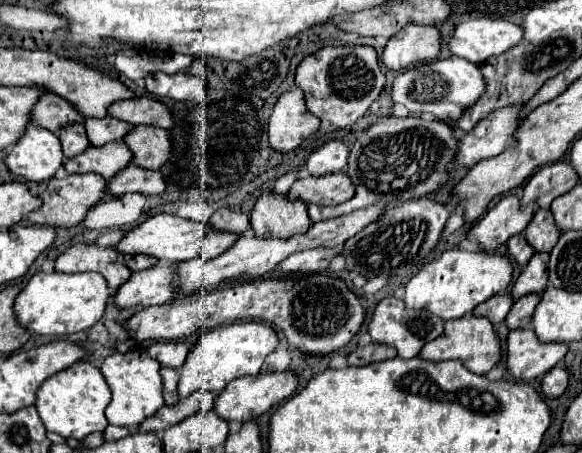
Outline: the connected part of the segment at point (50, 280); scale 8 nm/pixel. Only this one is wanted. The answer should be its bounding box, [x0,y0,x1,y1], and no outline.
[16,271,110,335]

